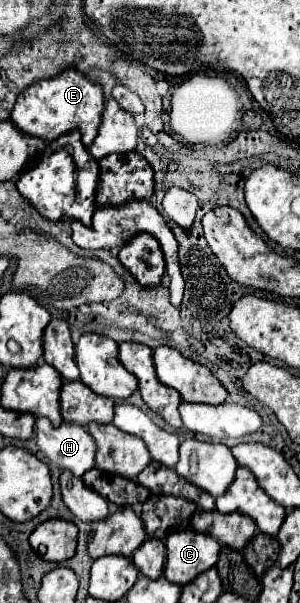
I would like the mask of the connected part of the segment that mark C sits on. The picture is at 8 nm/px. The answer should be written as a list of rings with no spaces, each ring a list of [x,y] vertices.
[[[181,531],[179,535],[171,535],[165,547],[167,561],[163,575],[167,581],[177,585],[187,585],[197,575],[211,569],[217,563],[221,551],[217,539],[195,531]]]

